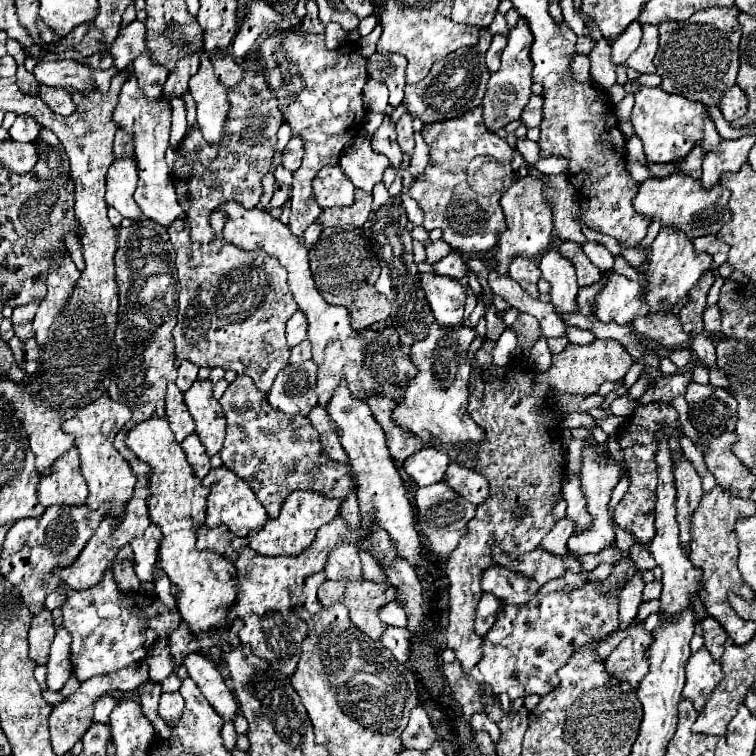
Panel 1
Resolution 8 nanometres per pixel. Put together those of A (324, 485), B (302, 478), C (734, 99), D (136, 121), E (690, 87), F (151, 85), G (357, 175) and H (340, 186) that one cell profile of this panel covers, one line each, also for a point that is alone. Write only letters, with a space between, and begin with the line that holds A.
A B
C
D
E
F
G
H

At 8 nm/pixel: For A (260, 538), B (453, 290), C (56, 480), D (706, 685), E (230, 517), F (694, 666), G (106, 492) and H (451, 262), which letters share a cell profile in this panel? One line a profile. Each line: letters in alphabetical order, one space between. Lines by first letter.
A
B
C
D F
E
G
H

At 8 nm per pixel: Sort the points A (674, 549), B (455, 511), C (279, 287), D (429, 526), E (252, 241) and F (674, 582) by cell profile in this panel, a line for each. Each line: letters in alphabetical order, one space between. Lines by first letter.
A F
B D
C
E

